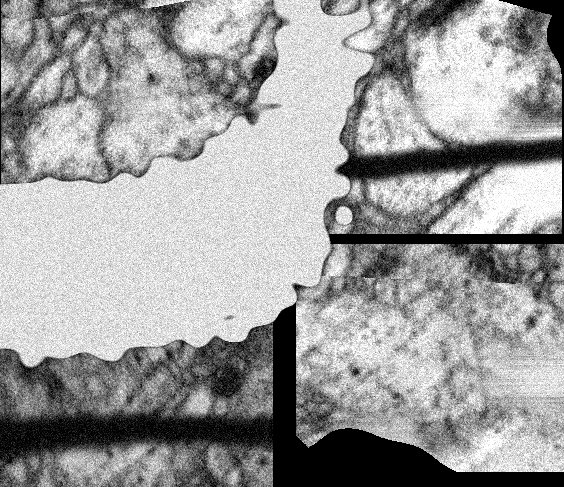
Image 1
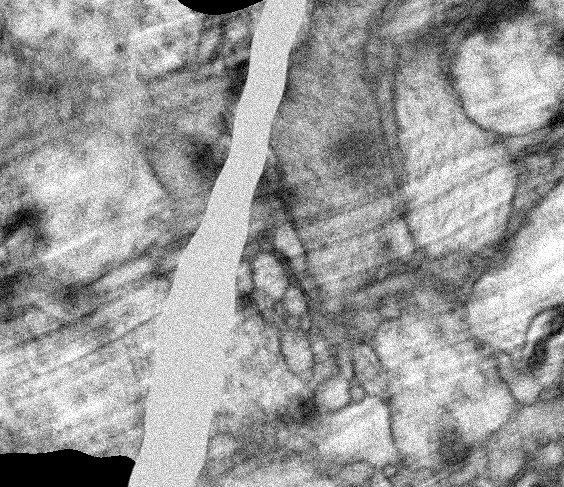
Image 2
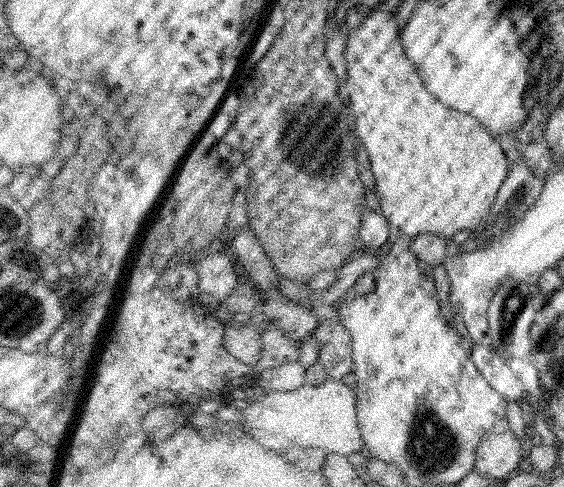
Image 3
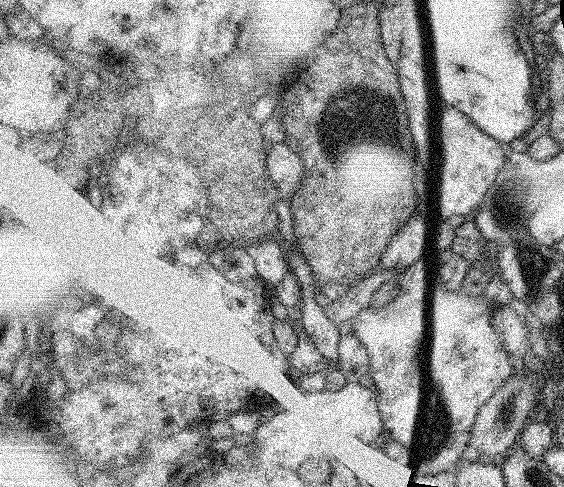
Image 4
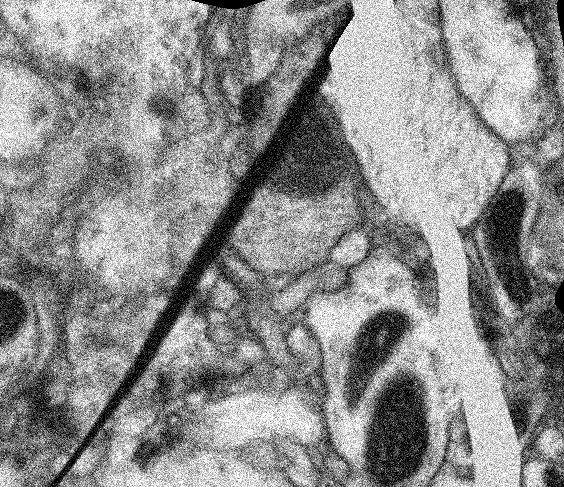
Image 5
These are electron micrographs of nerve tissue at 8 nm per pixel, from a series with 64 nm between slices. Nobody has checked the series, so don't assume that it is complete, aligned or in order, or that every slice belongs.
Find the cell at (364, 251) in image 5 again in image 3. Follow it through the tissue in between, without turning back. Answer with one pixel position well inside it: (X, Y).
(376, 231)

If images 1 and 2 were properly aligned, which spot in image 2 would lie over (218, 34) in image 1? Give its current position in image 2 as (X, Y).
(494, 328)

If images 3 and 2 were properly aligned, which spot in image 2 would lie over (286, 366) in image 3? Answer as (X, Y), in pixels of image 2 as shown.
(332, 383)

